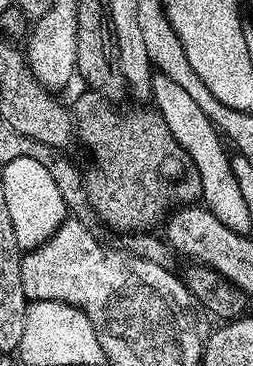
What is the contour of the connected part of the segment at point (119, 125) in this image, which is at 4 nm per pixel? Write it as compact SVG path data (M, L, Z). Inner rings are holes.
M89 87L71 101L71 112L79 141L89 148L93 156L93 170L84 174L86 193L94 214L101 216L113 229L122 229L125 235L138 231L149 231L157 220L160 222L170 211L178 207L189 207L201 201L201 180L195 163L191 163L191 155L175 143L175 135L163 123L160 113L153 107L137 107L128 117L125 113L117 113L118 106L106 101L98 90Z

